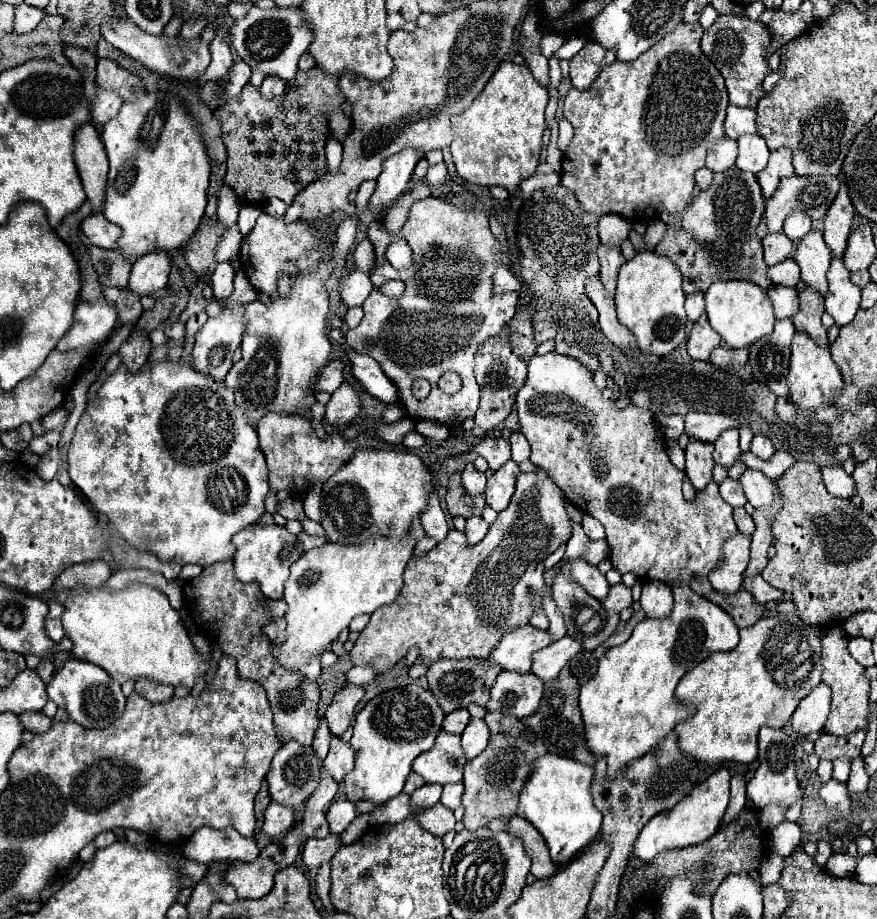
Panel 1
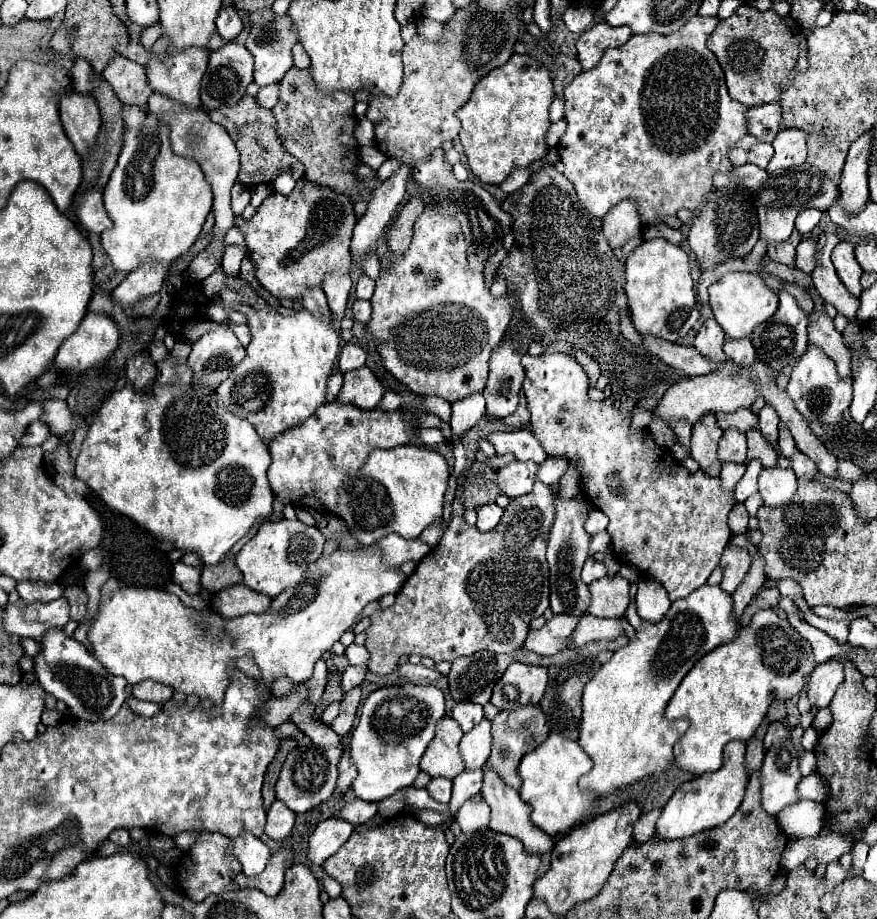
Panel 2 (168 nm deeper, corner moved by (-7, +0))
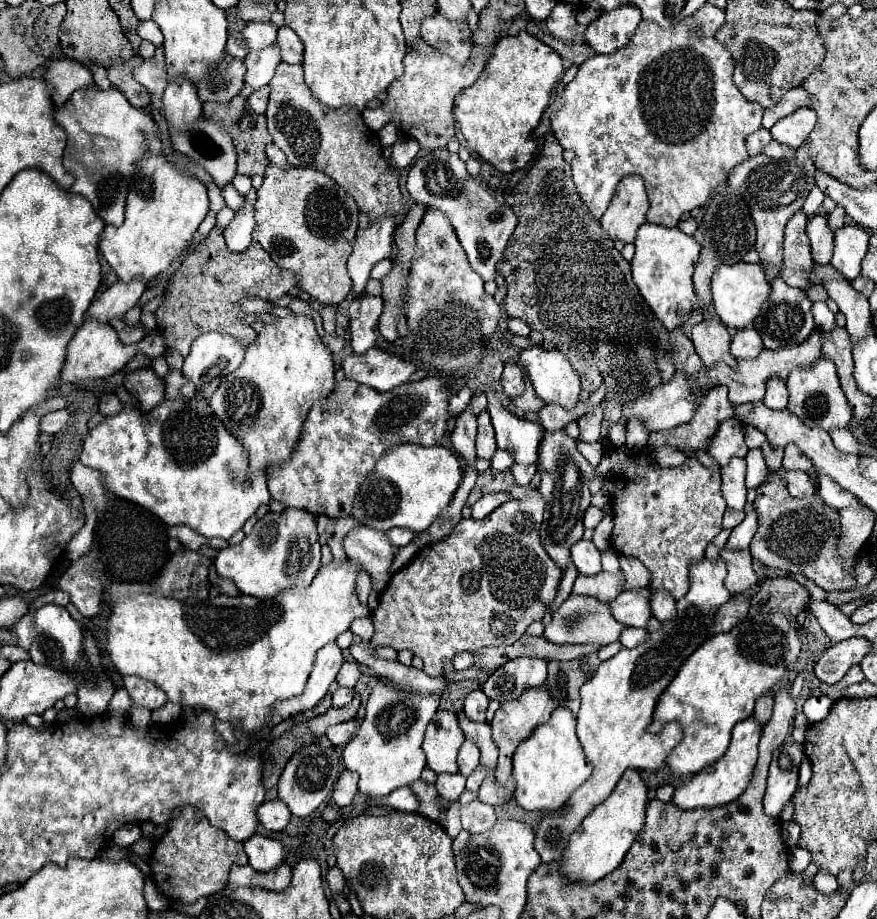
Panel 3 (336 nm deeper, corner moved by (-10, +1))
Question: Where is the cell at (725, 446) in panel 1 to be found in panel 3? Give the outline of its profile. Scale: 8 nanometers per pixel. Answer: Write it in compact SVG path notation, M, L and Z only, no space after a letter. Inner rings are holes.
M726 419L720 423L708 453L716 459L720 467L728 465L730 457L742 457L748 453L748 447L744 443L744 427L738 419Z

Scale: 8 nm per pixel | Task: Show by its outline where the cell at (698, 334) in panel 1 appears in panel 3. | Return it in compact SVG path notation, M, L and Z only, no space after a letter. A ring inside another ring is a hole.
M702 321L692 327L692 343L706 367L712 367L720 361L726 365L736 365L736 359L730 353L730 335L722 321Z

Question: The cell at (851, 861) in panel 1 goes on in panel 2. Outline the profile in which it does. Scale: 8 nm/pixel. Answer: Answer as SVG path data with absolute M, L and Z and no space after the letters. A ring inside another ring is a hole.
M835 860L835 862L827 864L827 870L825 870L825 876L823 878L825 878L825 884L829 888L835 888L837 884L841 884L847 878L847 872L841 868L839 860Z

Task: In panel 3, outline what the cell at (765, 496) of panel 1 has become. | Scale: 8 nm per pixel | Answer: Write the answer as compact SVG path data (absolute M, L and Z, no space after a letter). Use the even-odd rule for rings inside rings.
M780 471L778 475L786 483L790 497L802 497L802 495L814 493L814 485L810 483L810 479L804 471Z

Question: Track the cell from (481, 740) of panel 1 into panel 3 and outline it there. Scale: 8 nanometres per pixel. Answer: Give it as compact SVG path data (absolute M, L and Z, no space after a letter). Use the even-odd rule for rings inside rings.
M464 739L460 751L458 751L458 767L464 777L468 777L476 767L480 765L480 749L474 745L474 741Z

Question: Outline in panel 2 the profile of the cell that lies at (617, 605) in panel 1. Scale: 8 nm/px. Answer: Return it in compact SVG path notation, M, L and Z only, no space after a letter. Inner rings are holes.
M603 576L589 584L589 614L599 618L623 618L629 606L629 582L623 576Z

